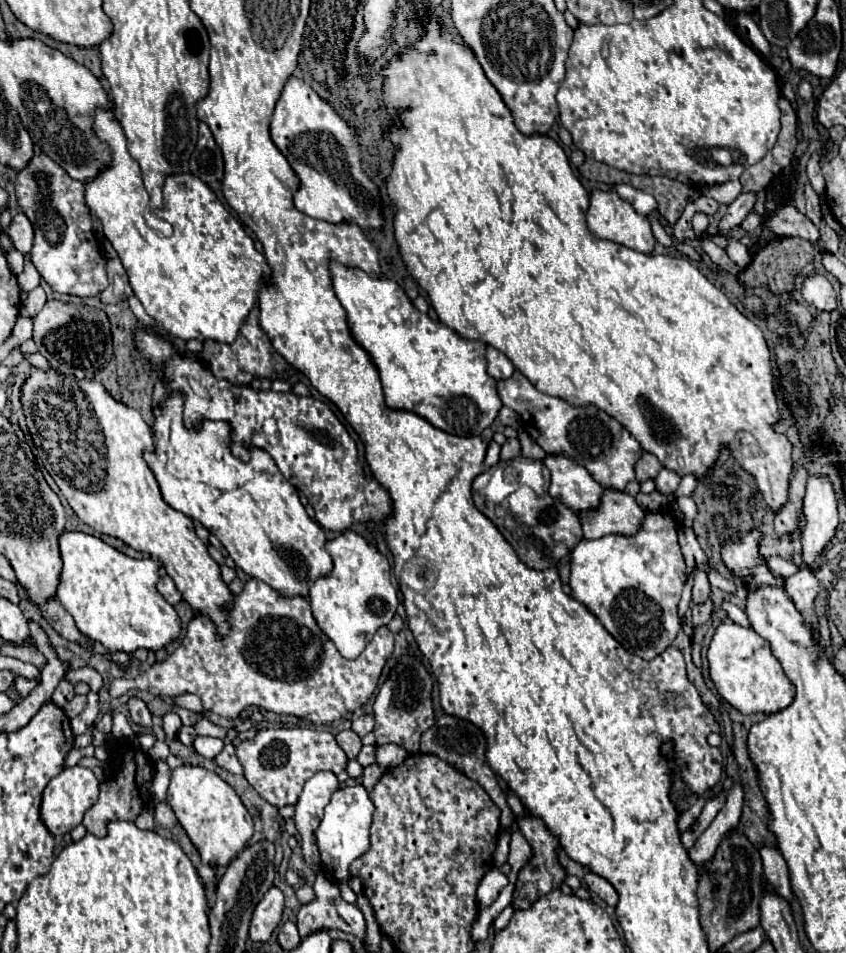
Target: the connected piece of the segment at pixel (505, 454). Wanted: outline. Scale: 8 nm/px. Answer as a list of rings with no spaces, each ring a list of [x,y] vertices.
[[[507,439],[501,447],[501,461],[511,461],[513,457],[521,455],[521,445],[517,439]]]

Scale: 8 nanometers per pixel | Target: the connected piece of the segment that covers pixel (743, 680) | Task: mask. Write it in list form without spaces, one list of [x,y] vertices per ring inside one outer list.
[[[731,621],[721,623],[715,629],[715,635],[707,649],[707,661],[709,661],[709,675],[715,683],[717,693],[731,703],[741,713],[775,713],[783,707],[791,705],[791,699],[795,697],[795,689],[787,675],[783,673],[781,663],[773,657],[769,643],[757,635],[753,629],[735,625]]]

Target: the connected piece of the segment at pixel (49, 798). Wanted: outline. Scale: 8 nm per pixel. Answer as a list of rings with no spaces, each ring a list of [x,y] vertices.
[[[75,765],[69,769],[63,769],[55,779],[51,779],[51,783],[47,783],[47,787],[43,789],[43,799],[41,799],[41,819],[45,823],[45,827],[51,831],[53,837],[63,837],[67,835],[73,827],[77,827],[85,815],[85,811],[97,801],[99,795],[99,781],[93,775],[91,769]]]

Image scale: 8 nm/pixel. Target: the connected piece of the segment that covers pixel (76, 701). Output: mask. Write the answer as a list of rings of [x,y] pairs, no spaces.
[[[75,695],[75,697],[63,707],[63,711],[65,711],[65,715],[67,715],[69,719],[77,717],[83,709],[85,709],[85,697],[83,697],[83,695]]]

